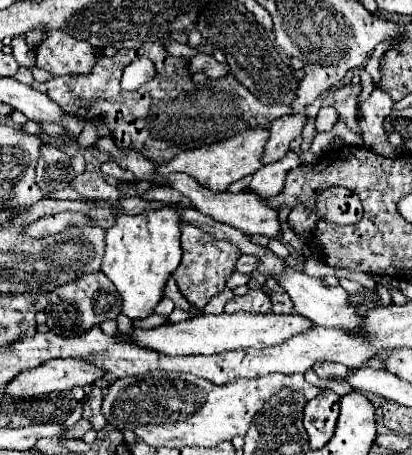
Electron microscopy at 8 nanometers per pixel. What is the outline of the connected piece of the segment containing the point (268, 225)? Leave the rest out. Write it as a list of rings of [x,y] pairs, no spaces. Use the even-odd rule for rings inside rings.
[[[172,173],[166,177],[168,185],[176,191],[180,191],[182,195],[186,195],[192,205],[204,213],[210,215],[214,221],[232,225],[248,235],[266,235],[266,237],[278,237],[282,235],[282,225],[278,221],[278,211],[272,209],[268,203],[264,203],[262,199],[258,199],[254,193],[250,191],[240,191],[240,193],[230,193],[230,191],[222,191],[222,193],[212,193],[206,187],[202,187],[198,181],[194,181],[192,177],[184,175],[184,173]]]

